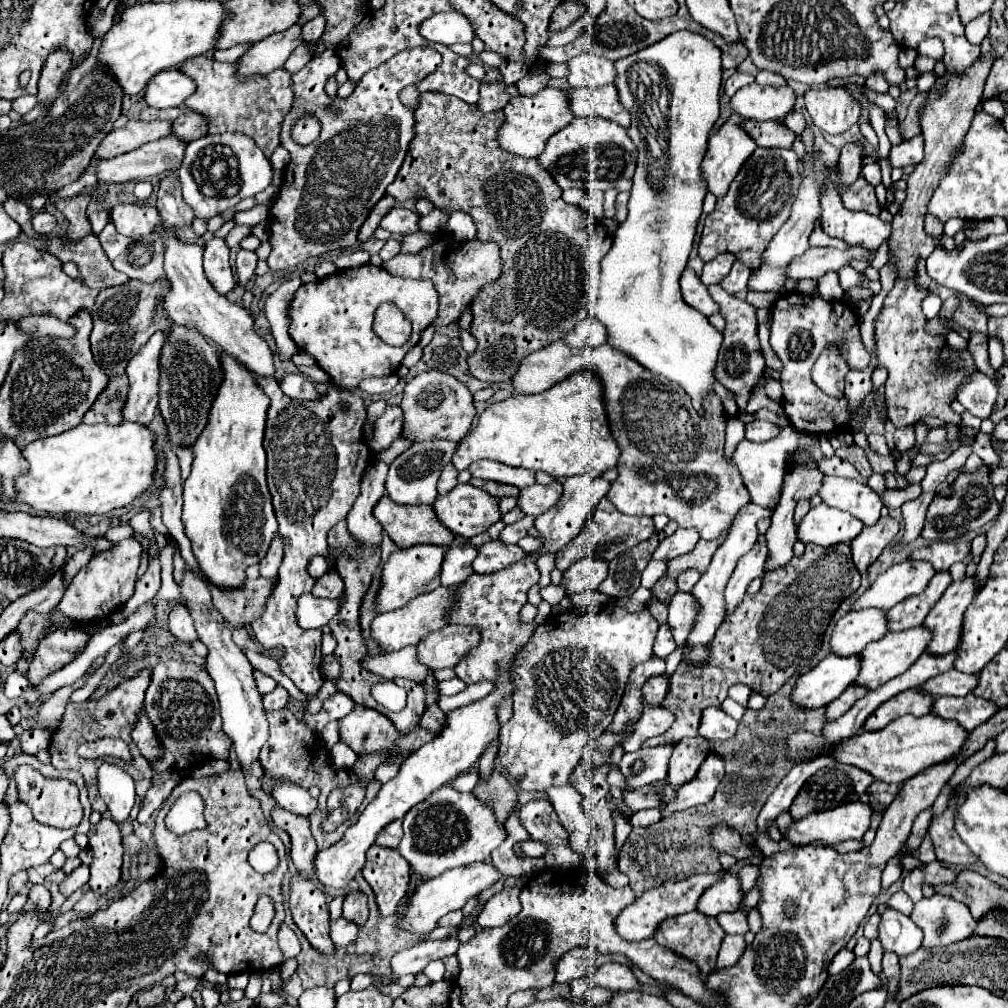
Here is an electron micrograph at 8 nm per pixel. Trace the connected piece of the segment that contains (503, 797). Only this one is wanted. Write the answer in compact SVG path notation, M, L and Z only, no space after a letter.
M496 768L492 770L488 780L478 780L472 794L476 794L476 798L480 798L480 802L486 802L486 806L492 806L500 826L506 824L508 816L518 806L516 786Z

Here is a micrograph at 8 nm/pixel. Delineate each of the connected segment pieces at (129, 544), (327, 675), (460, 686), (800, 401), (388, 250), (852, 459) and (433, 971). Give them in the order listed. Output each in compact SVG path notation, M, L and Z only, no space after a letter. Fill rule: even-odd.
M132 538L132 540L120 540L118 544L114 544L112 550L108 550L108 554L94 554L88 566L84 566L76 574L76 578L64 592L58 610L64 612L76 624L90 624L92 620L96 622L100 618L108 618L112 610L118 610L134 594L134 582L138 578L136 570L140 566L140 552L142 552L140 542Z
M324 655L321 672L325 679L334 680L340 675L340 662L333 655Z
M455 677L450 680L439 682L438 687L440 695L452 696L463 691L467 687L467 685L462 680Z
M812 288L812 290L808 290L808 294L796 294L794 292L794 294L780 296L774 302L772 310L770 310L770 320L772 320L770 322L770 326L772 326L770 328L770 346L784 364L784 370L782 370L782 390L784 390L782 406L784 406L784 412L788 414L788 418L792 420L794 428L798 432L808 432L808 434L826 434L826 432L832 432L832 430L842 428L846 424L852 430L862 424L866 434L870 434L870 432L884 434L884 422L876 414L875 402L876 388L884 385L887 380L888 373L884 367L878 367L873 372L872 390L861 404L856 418L848 416L846 398L830 398L830 396L826 396L810 378L812 364L816 362L816 358L824 350L824 346L838 344L842 340L846 344L846 356L848 356L850 368L862 370L862 368L868 366L870 354L864 348L862 340L860 340L856 310L850 304L842 302L842 300L824 300L820 296L818 288ZM842 304L844 304L844 314L842 314ZM869 408L870 414L866 416L865 412L869 412Z
M390 238L390 240L384 244L384 248L380 250L380 256L382 256L382 260L386 262L386 260L394 258L394 256L400 252L400 248L402 248L402 242L400 242L400 240L396 240L396 238Z
M856 444L852 446L844 446L844 448L838 448L836 450L836 456L842 458L842 460L848 460L862 476L870 476L872 474L872 468L868 464L868 458L866 458L866 452L862 448L858 448Z
M441 959L433 960L423 970L431 982L437 982L444 979L445 966Z

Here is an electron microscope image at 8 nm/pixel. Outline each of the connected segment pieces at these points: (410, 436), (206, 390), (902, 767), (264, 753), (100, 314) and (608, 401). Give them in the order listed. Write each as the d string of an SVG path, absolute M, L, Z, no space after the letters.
M424 372L412 378L404 388L404 398L400 408L404 412L402 436L410 442L420 442L420 440L460 442L468 434L472 418L476 416L470 390L450 374L436 374L436 372Z
M172 324L166 336L166 342L162 346L160 354L160 400L158 408L164 418L164 424L168 428L168 436L172 446L192 446L200 432L204 430L208 422L208 410L212 408L212 402L216 398L216 390L222 382L222 370L220 370L220 352L208 344L208 340L198 330L184 330L184 326Z
M934 714L922 718L900 716L882 730L860 732L856 734L856 738L848 738L848 742L840 742L834 754L836 754L836 762L852 764L872 774L880 782L906 782L908 778L914 778L918 772L956 756L962 744L966 742L966 738L968 732L952 720L940 720Z
M282 708L282 710L274 710L274 712L266 712L266 718L270 722L270 738L268 742L262 746L260 750L260 764L264 768L264 780L262 780L262 790L270 794L270 786L276 778L288 778L290 782L298 782L300 786L320 786L320 798L318 798L318 812L310 816L310 830L312 830L312 836L316 840L316 846L318 850L324 850L328 846L332 846L334 842L340 840L340 836L344 834L346 828L336 828L334 832L322 832L320 830L320 822L322 822L322 812L324 812L324 806L326 806L326 798L332 790L336 788L344 788L348 784L352 784L352 776L344 770L342 774L342 768L334 766L332 760L330 760L330 754L328 750L324 748L320 736L316 732L312 732L304 720L298 720L296 714L288 708Z
M130 280L124 286L106 288L96 296L96 304L92 308L94 328L90 334L94 362L104 370L108 376L122 376L130 358L148 342L148 338L170 326L170 318L164 310L164 296L170 290L170 284L142 284L138 280Z
M556 340L550 346L530 354L522 360L514 382L514 394L538 394L548 390L552 384L562 382L570 374L590 370L600 378L604 386L604 408L608 410L608 424L614 440L620 448L618 458L618 478L612 482L608 500L622 512L630 516L656 516L666 514L670 520L676 520L682 528L696 528L700 538L716 540L724 530L730 528L736 512L750 502L748 490L742 484L742 478L730 462L724 458L724 428L726 428L726 412L722 408L722 400L712 394L712 398L704 398L704 414L698 414L692 406L692 400L676 382L668 382L668 378L660 378L652 374L648 368L640 366L628 354L614 350L604 344L598 348L570 348L564 340Z

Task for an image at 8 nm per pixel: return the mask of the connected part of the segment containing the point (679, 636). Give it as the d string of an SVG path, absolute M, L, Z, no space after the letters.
M688 592L676 594L676 598L672 598L670 602L670 614L668 614L668 626L674 634L676 644L682 646L686 642L694 618L696 618L696 600L692 600Z

